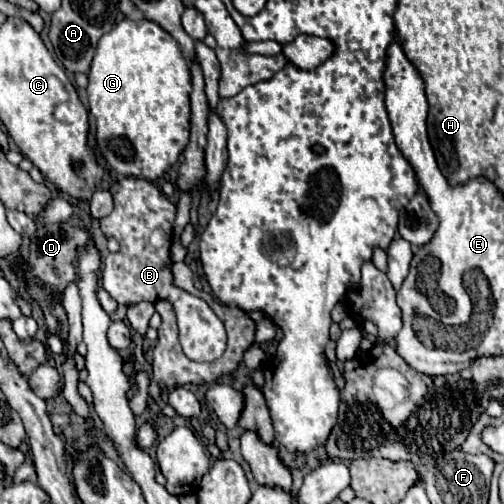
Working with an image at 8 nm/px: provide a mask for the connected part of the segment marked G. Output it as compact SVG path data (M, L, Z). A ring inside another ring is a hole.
M124 19L110 33L106 33L96 49L90 73L88 73L88 109L96 119L96 143L106 163L120 175L136 175L146 181L162 177L162 173L174 165L188 145L190 127L190 63L184 57L180 45L158 23L140 19Z

